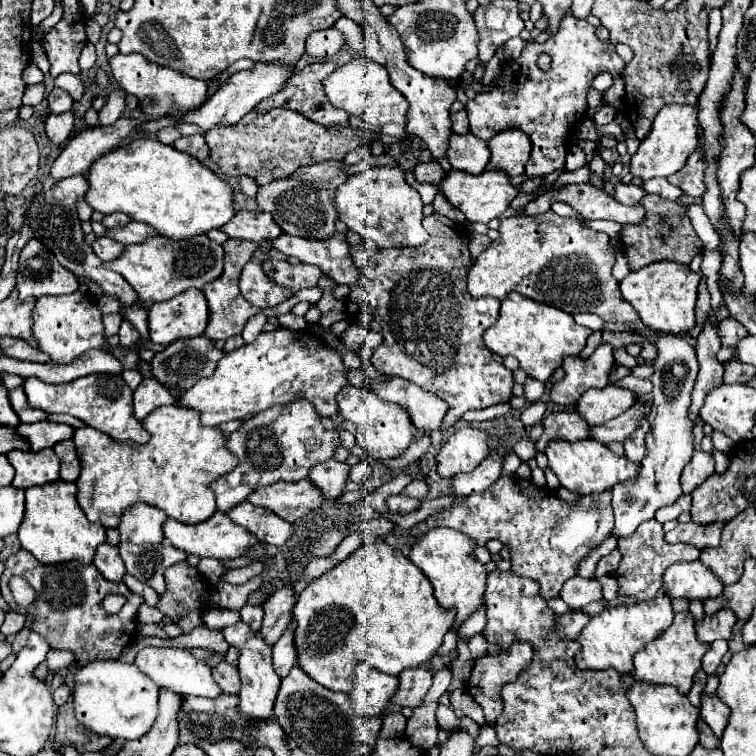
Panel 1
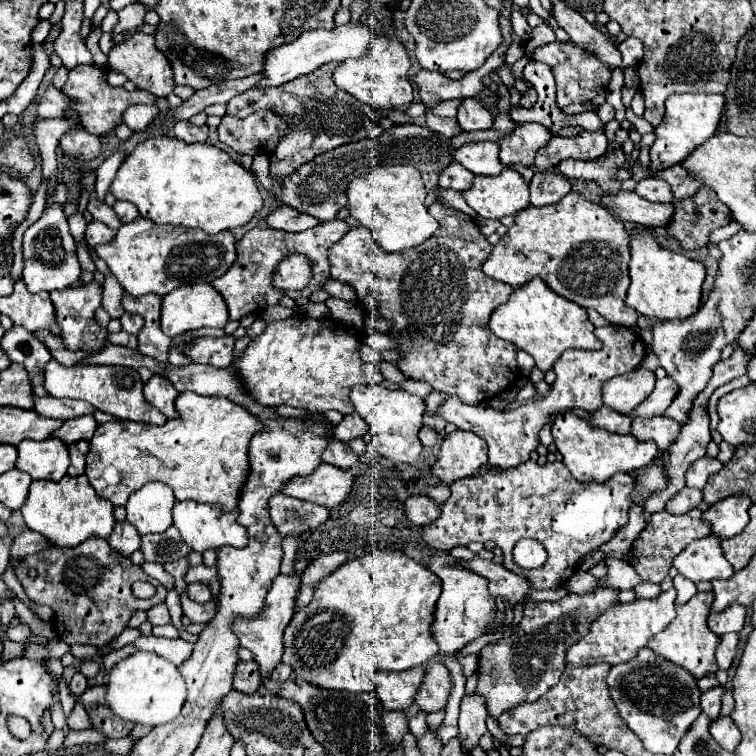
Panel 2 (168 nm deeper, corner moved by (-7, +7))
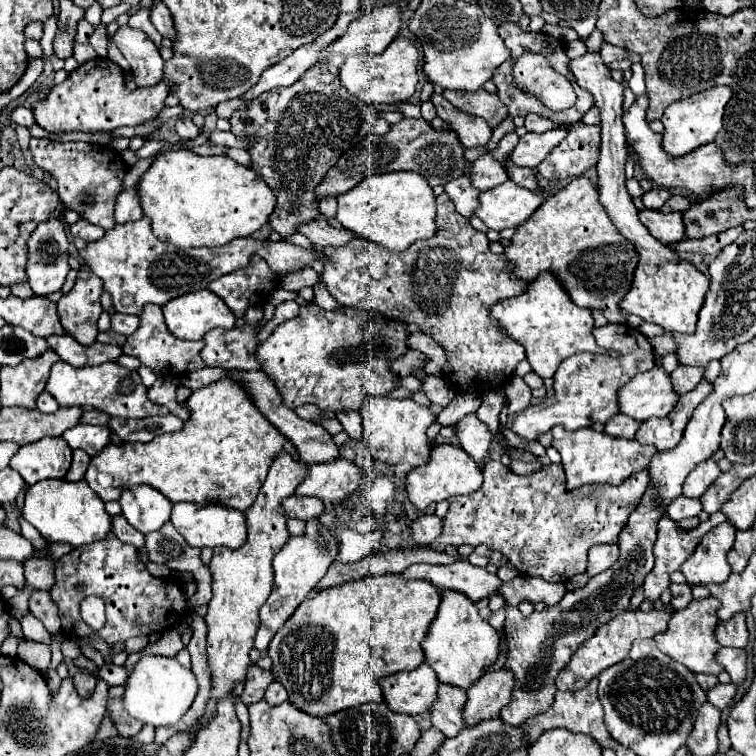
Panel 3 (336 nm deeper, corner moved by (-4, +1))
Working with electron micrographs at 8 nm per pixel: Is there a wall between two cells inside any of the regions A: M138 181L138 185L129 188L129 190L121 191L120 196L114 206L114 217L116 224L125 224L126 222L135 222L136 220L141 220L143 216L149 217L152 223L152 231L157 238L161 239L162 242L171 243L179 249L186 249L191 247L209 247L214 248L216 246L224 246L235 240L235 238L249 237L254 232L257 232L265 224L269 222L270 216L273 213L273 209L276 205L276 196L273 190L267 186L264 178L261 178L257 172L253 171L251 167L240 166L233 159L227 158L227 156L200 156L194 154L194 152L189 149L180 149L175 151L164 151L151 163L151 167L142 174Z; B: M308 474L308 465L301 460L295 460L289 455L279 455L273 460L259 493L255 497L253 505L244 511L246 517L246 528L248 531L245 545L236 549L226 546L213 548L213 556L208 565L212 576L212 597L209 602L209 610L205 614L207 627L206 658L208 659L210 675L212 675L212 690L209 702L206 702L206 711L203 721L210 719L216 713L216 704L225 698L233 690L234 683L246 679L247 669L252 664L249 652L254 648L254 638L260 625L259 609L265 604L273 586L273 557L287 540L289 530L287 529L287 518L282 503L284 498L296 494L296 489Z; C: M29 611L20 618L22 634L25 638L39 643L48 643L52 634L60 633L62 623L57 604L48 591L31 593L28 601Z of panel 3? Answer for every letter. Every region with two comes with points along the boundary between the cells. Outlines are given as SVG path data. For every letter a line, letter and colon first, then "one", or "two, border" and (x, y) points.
A: two, border (137, 185), (137, 196), (144, 215)
B: one
C: two, border (29, 611), (41, 622), (49, 636)

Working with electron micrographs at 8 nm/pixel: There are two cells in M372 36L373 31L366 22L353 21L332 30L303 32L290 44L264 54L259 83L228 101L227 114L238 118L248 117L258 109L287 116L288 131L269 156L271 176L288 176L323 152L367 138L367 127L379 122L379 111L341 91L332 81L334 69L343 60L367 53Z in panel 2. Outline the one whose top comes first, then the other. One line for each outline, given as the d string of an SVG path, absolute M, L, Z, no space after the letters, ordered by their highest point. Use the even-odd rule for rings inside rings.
M353 22L342 26L335 26L332 30L315 29L303 32L290 44L284 44L268 51L263 57L263 69L259 72L261 78L255 88L273 88L281 84L292 82L300 76L305 76L321 68L328 62L363 57L372 41L373 31L366 22Z
M340 61L322 64L321 68L279 87L252 87L228 101L227 114L238 118L248 117L258 109L287 116L287 121L290 122L288 131L278 141L272 156L269 156L271 176L288 176L323 152L367 138L367 127L379 122L379 111L335 86L332 74L339 64Z

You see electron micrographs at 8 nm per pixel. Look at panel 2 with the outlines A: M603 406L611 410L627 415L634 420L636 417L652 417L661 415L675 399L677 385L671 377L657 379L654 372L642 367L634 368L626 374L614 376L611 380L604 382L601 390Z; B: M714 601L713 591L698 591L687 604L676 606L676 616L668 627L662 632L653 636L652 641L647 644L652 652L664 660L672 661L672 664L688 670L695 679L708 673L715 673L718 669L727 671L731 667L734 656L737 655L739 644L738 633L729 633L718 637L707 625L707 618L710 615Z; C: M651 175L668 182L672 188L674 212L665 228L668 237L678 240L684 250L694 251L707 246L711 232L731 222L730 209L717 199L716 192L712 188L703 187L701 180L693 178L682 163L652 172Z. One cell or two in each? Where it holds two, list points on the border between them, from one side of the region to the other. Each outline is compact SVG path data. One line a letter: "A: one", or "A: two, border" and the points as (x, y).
A: two, border (657, 379), (654, 382), (653, 389), (643, 401), (635, 405), (626, 414)
B: two, border (720, 637), (714, 651), (715, 663), (719, 668)
C: two, border (702, 187), (691, 195), (674, 202)

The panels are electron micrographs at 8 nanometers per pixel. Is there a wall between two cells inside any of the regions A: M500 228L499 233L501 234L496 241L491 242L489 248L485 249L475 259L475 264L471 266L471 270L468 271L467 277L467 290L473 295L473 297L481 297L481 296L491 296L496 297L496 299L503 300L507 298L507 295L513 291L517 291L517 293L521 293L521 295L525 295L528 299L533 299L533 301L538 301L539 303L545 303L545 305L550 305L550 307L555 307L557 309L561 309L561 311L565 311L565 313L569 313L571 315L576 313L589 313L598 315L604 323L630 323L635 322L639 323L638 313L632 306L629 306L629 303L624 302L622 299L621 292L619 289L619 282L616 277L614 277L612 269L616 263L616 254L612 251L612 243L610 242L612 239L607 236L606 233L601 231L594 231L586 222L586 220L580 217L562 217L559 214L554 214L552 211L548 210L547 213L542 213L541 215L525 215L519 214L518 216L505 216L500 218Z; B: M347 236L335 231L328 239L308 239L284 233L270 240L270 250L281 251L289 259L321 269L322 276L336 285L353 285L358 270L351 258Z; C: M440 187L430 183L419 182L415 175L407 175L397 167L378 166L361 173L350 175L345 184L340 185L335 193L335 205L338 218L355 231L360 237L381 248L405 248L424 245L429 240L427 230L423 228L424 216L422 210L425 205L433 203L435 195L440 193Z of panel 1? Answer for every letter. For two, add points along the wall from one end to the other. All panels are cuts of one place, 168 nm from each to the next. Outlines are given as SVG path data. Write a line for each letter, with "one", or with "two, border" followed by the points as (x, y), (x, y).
A: one
B: one
C: two, border (405, 173), (404, 180), (418, 193), (423, 204)

